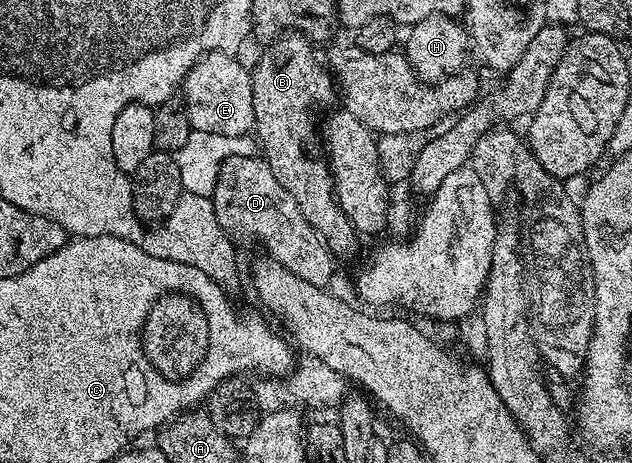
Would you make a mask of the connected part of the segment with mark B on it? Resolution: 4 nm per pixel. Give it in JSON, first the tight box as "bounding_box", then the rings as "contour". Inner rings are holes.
{"bounding_box":[250,33,357,256],"contour":[[[283,33],[266,44],[263,56],[250,68],[251,84],[253,85],[253,117],[254,134],[259,134],[259,143],[263,146],[262,158],[267,160],[269,169],[273,169],[273,177],[281,181],[285,193],[297,201],[297,209],[305,213],[305,221],[313,225],[331,250],[332,256],[351,255],[355,251],[357,232],[352,227],[349,217],[339,207],[335,199],[335,182],[331,176],[331,164],[327,162],[324,144],[317,134],[315,111],[322,107],[331,109],[337,103],[337,84],[328,68],[315,56],[316,44],[306,39],[301,33]]]}

